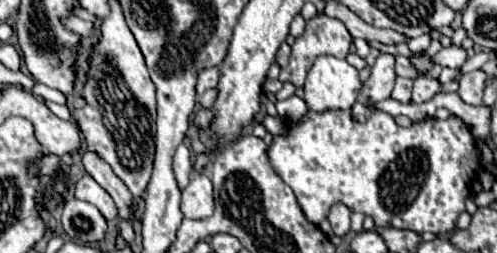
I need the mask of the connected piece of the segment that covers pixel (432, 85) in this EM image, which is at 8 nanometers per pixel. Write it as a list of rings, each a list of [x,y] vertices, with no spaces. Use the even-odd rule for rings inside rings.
[[[418,76],[414,80],[414,90],[412,90],[412,102],[422,104],[426,100],[430,100],[432,96],[436,96],[440,90],[440,82],[438,80],[430,80],[426,76]]]

